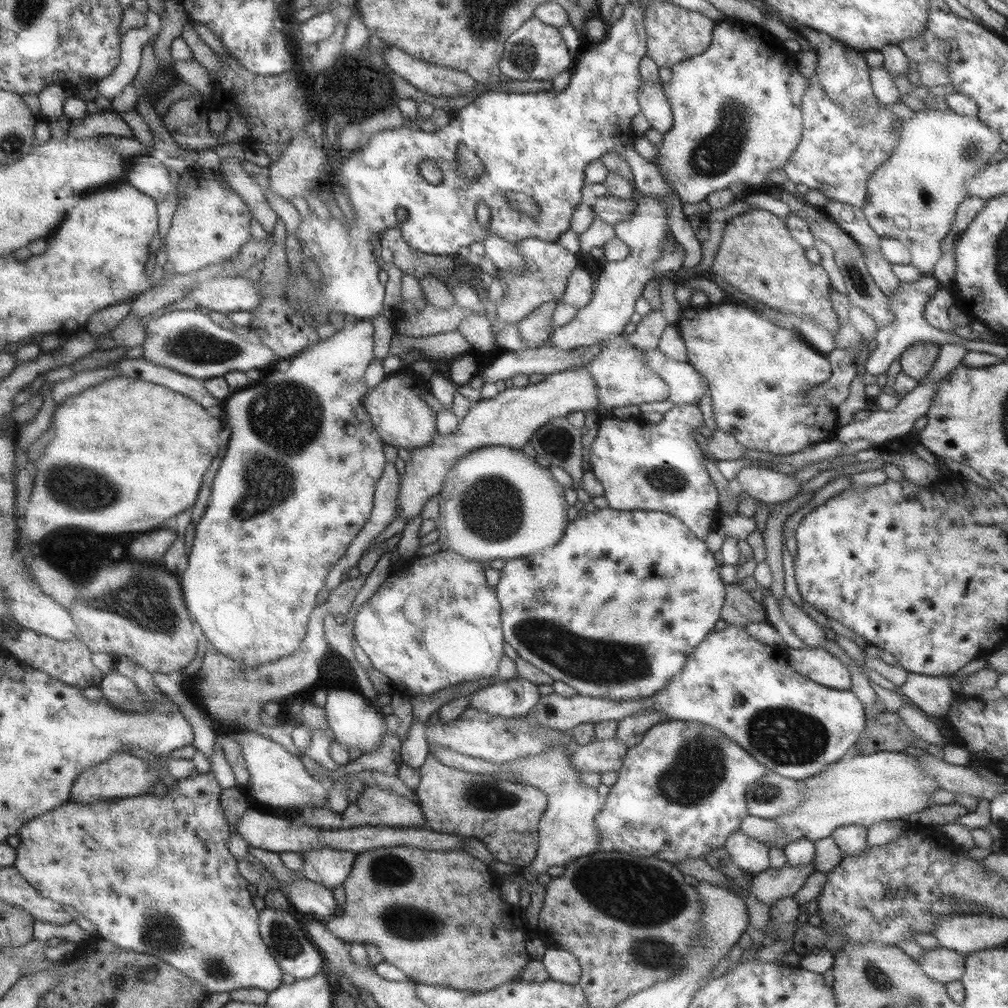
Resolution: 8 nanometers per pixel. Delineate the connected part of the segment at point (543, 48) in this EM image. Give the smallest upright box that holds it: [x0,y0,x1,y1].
[500,16,576,80]

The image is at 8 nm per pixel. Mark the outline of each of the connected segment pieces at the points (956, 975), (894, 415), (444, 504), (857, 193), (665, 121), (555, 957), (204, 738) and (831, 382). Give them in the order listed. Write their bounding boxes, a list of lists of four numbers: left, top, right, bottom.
[[916,947,966,984],[836,380,942,447],[436,446,569,562],[783,77,901,208],[637,80,673,134],[541,948,581,984],[152,672,218,758],[806,349,858,406]]

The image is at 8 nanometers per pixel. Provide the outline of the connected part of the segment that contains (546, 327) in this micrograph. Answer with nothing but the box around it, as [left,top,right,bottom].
[518,301,556,349]

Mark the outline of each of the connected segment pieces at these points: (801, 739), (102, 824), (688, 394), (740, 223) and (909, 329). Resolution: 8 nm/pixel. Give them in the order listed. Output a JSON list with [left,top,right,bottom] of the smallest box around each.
[[526,625,864,781],[14,771,284,992],[640,348,704,405],[713,209,839,336],[866,274,956,376]]

